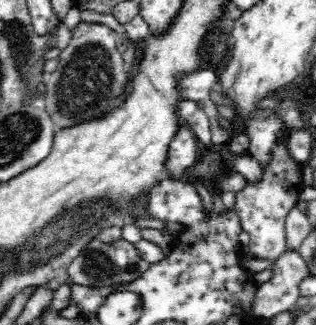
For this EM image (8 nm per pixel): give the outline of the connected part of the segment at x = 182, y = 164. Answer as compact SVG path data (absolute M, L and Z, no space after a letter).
M185 124L178 129L169 148L169 171L174 179L182 178L184 170L189 170L198 154L198 138L194 131Z

